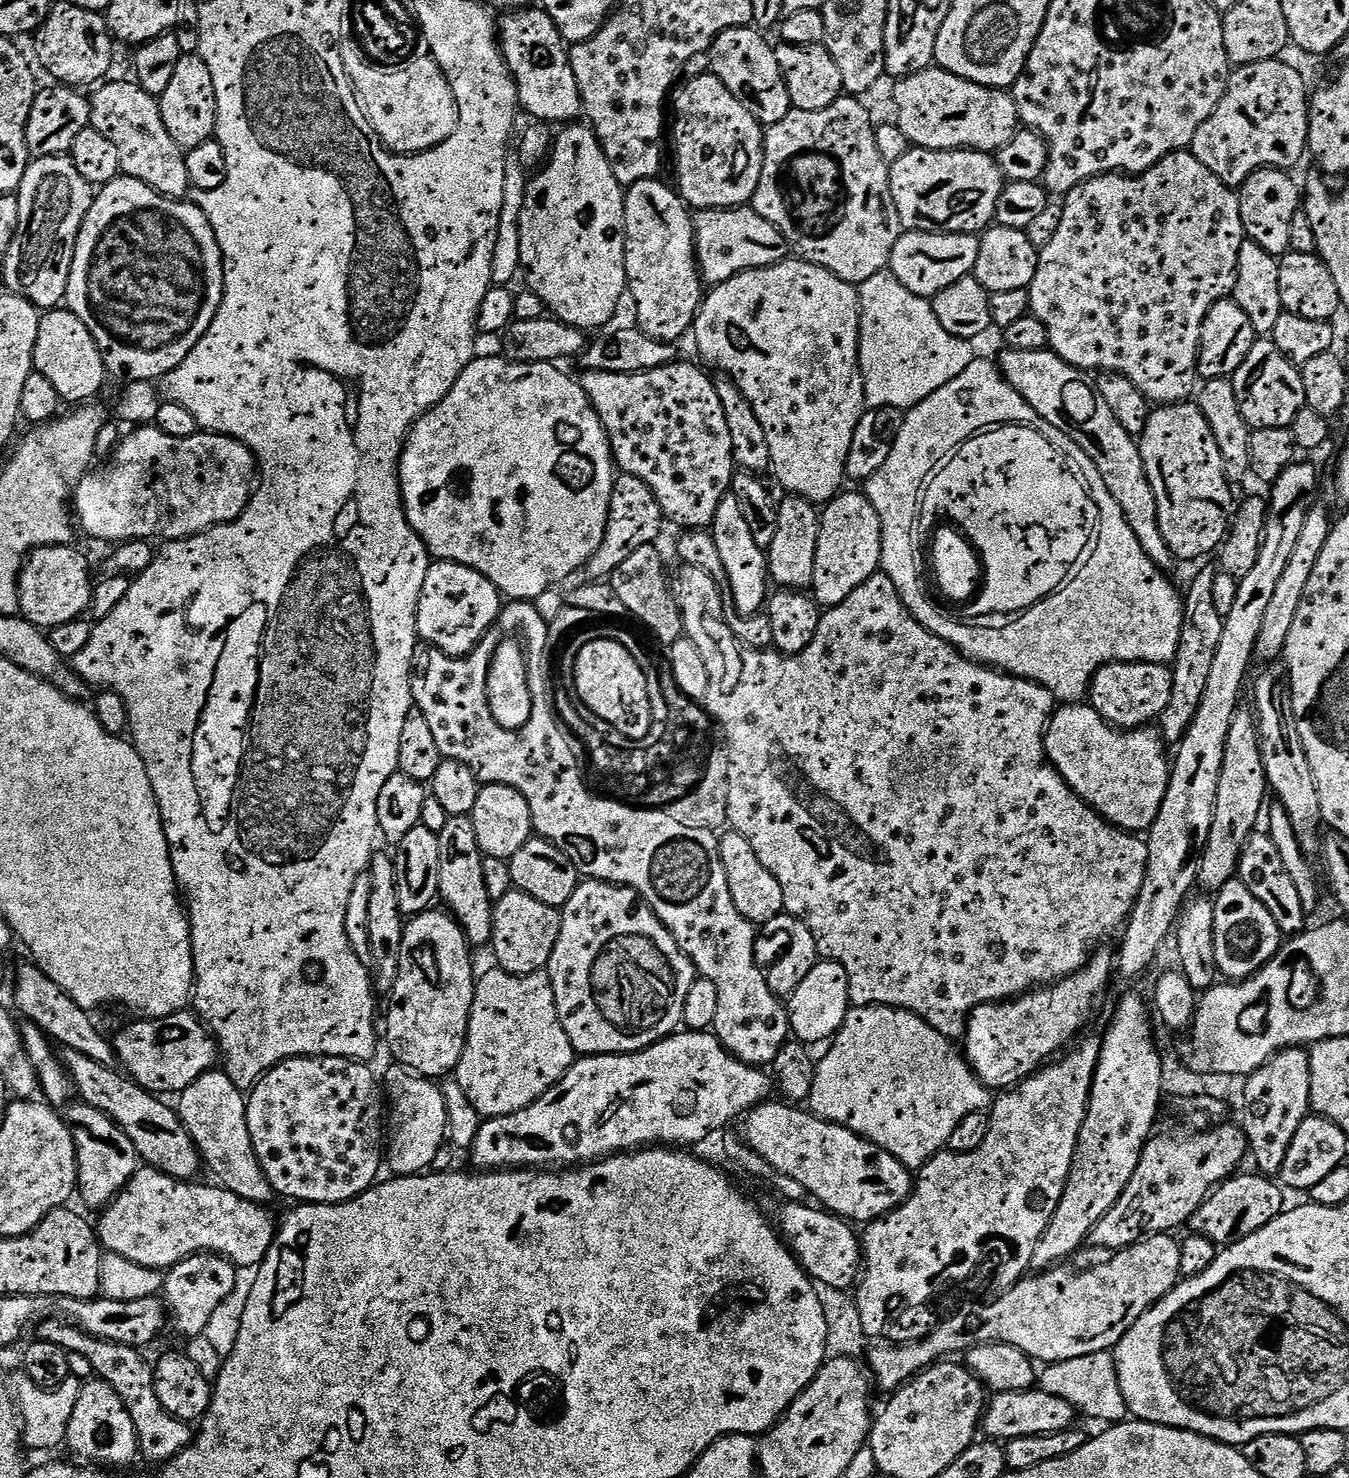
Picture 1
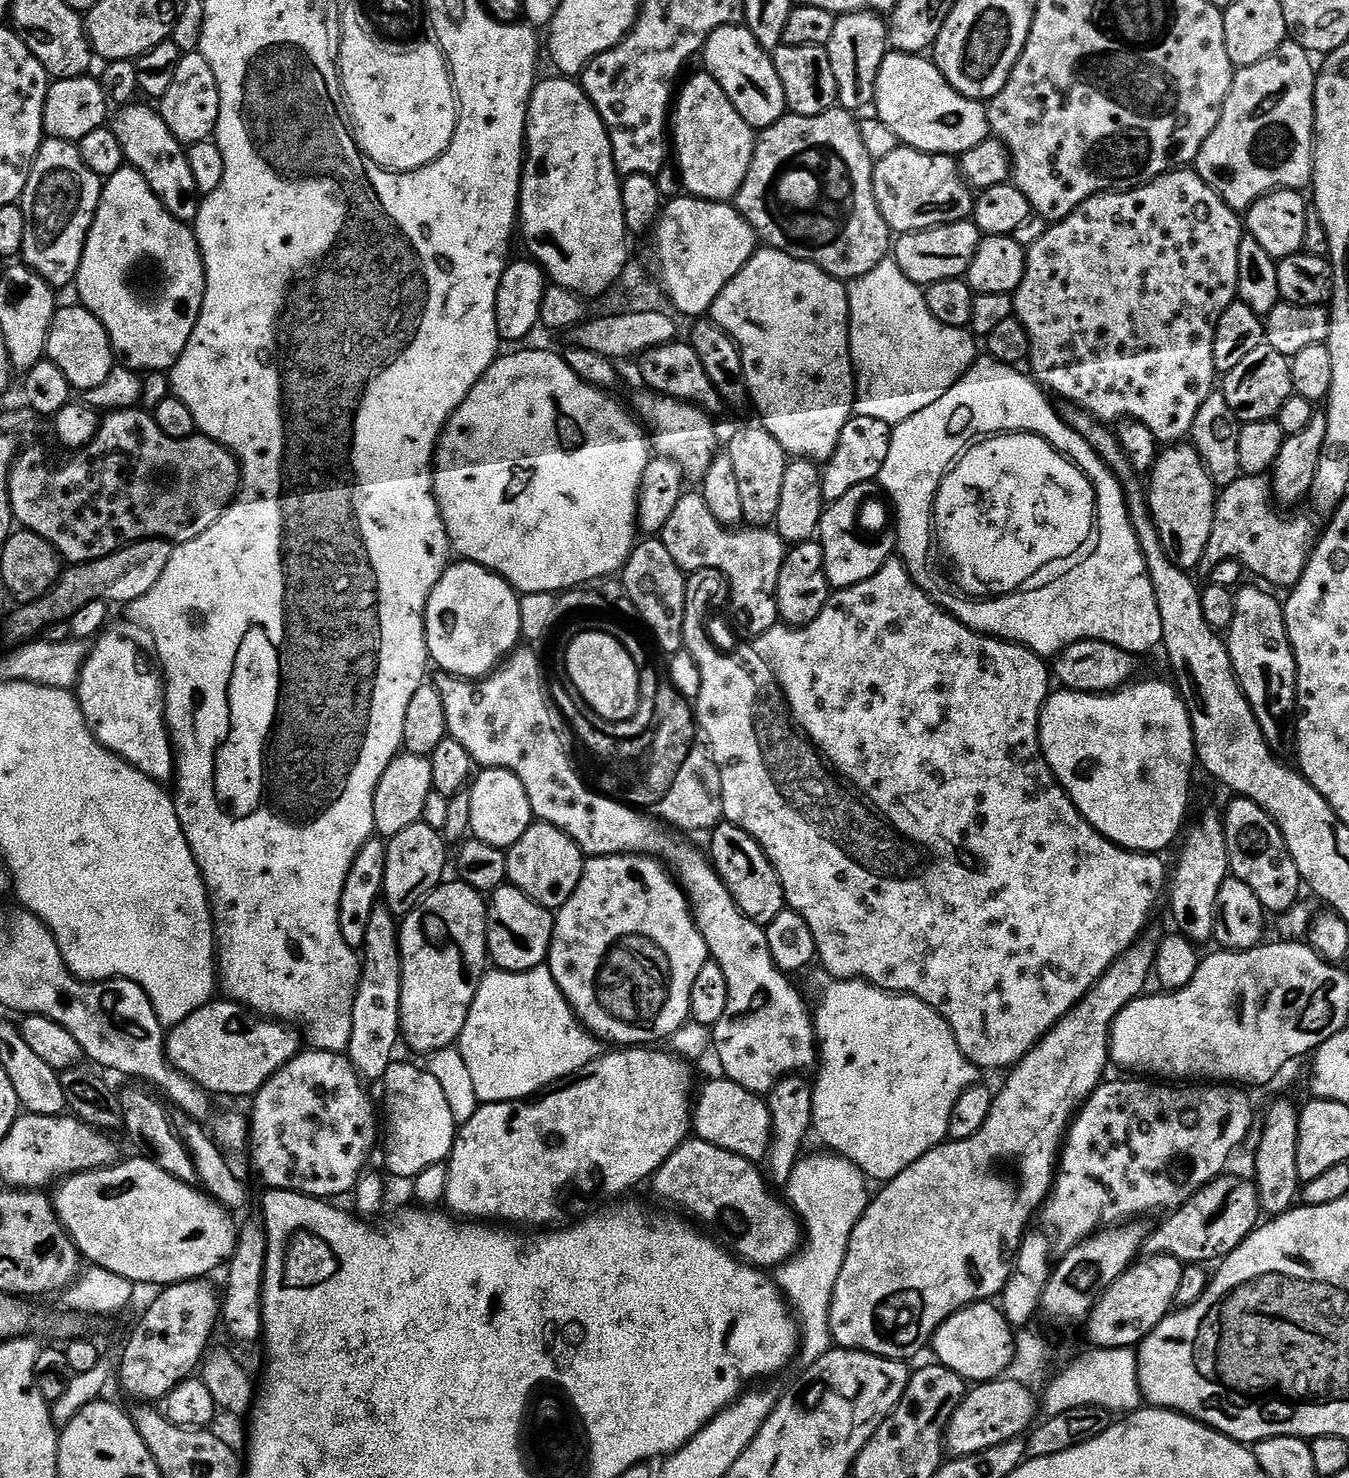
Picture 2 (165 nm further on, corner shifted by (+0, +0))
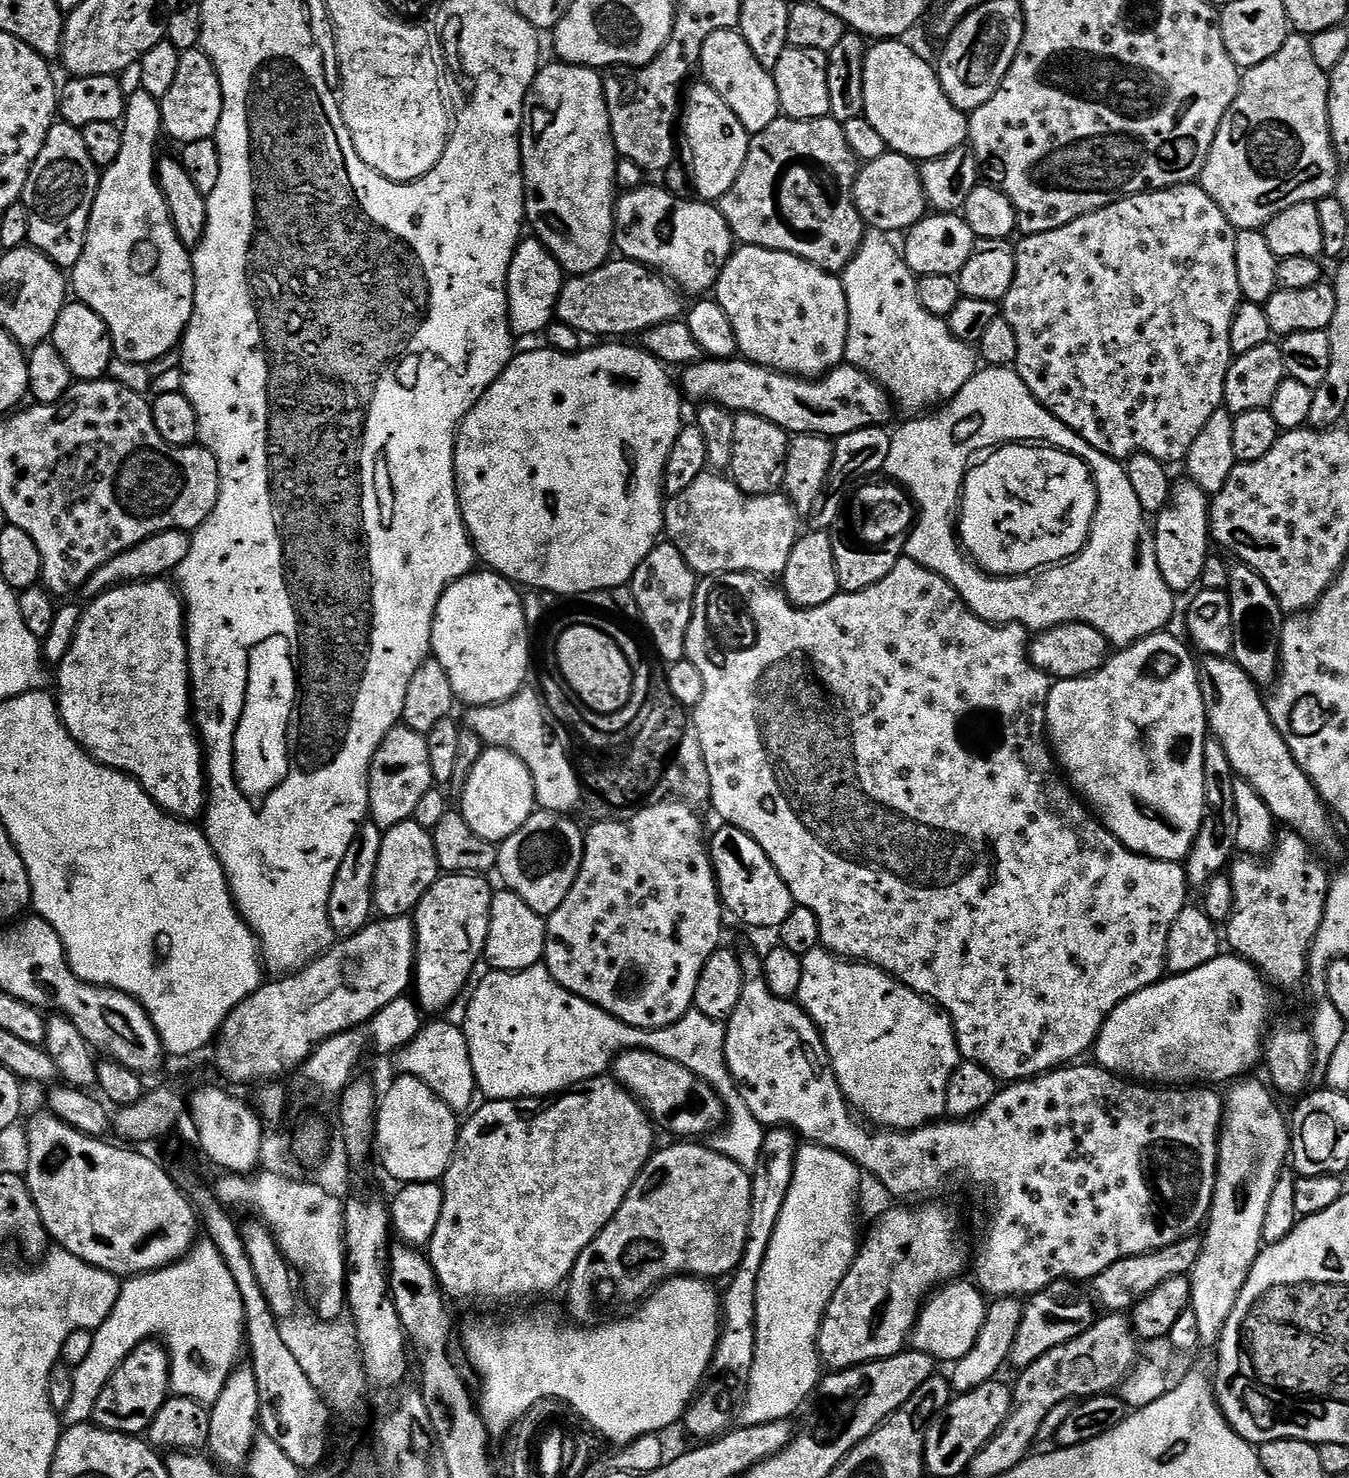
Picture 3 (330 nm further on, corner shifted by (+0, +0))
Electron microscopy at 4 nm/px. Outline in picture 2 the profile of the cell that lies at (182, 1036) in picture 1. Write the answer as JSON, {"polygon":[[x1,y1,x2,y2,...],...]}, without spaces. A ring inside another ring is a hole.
{"polygon":[[231,998,223,999,205,1004,167,1033,168,1061,209,1094,252,1098,279,1068,297,1056,302,1036,287,1023,261,1016]]}

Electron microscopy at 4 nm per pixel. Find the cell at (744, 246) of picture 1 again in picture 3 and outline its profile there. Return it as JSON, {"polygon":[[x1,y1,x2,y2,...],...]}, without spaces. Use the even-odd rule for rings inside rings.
{"polygon":[[641,186,625,191,616,201,615,247,625,260,635,260,655,269,675,285,681,293,689,292,692,298,700,298,715,289,718,278,734,251,734,237,726,218,715,203,699,198,683,200,664,188]]}

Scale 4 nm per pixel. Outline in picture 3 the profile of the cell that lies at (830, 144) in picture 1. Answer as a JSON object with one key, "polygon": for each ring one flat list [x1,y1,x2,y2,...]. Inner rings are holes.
{"polygon":[[823,116,817,120,776,120,766,130,755,133,748,141,742,174,718,202,733,237,741,245,753,244,786,254,794,254,824,272,843,273,844,267,856,257,866,235,866,225,854,202,854,186,858,161,846,142,844,125]]}

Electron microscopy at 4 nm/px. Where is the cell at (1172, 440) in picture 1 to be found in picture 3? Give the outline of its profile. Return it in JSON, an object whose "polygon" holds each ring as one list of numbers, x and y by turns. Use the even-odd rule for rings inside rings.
{"polygon":[[1183,483,1173,487,1170,502,1154,520,1158,570,1162,570,1162,578,1174,594,1191,593,1200,584,1202,566,1210,555,1210,497,1198,485]]}

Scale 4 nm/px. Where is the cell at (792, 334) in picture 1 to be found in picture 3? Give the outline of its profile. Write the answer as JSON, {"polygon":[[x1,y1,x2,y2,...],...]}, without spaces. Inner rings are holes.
{"polygon":[[745,244,737,247,731,258,726,262,722,274,718,278,714,289,714,299,726,310,726,318,730,318,730,326,734,326,734,334,738,338,738,352,745,360,753,360,755,364,761,364,767,368,773,368,779,372,785,372,791,376,802,376,805,378,819,378,831,372,833,368,840,367,845,363,846,342,848,341,848,299,844,293,844,281,839,275,824,272,818,266,798,258,794,254,786,254,778,250,770,250,762,246]]}

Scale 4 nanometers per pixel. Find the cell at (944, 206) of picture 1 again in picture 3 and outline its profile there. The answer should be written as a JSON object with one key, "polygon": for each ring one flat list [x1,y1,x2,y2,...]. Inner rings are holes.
{"polygon":[[891,150,882,154,882,158,867,161,857,171,856,185,852,193,858,214,865,225,885,234,907,233,908,229,913,228,930,212,919,167,909,156]]}

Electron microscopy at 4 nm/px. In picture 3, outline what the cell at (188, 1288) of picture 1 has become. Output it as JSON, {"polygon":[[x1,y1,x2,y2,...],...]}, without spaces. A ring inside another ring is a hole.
{"polygon":[[155,1339,146,1340,120,1363,110,1382,106,1382,92,1411,91,1423,127,1436,147,1433,158,1410,162,1410,168,1401,171,1386,172,1360,168,1357,167,1347]]}

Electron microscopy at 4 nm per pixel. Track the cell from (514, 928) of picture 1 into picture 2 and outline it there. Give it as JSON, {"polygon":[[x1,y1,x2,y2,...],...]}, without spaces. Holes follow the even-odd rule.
{"polygon":[[511,886,497,888,487,901,488,955,497,969,505,972,529,972,547,961,552,945,555,915,534,902,522,890]]}

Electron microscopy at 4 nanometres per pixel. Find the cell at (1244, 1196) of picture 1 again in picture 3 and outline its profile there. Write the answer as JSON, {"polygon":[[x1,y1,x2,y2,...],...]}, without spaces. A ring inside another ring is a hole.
{"polygon":[[1187,1236,1182,1242,1174,1242,1174,1246,1166,1246,1157,1252,1147,1252,1141,1256,1122,1258,1114,1262,1114,1266,1106,1266,1102,1274,1093,1276,1090,1281,1091,1295,1095,1303,1104,1307,1108,1314,1124,1314,1136,1307,1142,1298,1146,1298,1162,1282,1170,1282,1170,1278,1188,1276,1192,1267,1200,1257,1201,1241,1196,1236],[1096,1295,1096,1296,1095,1296],[1100,1303,1100,1304,1099,1304]]}

